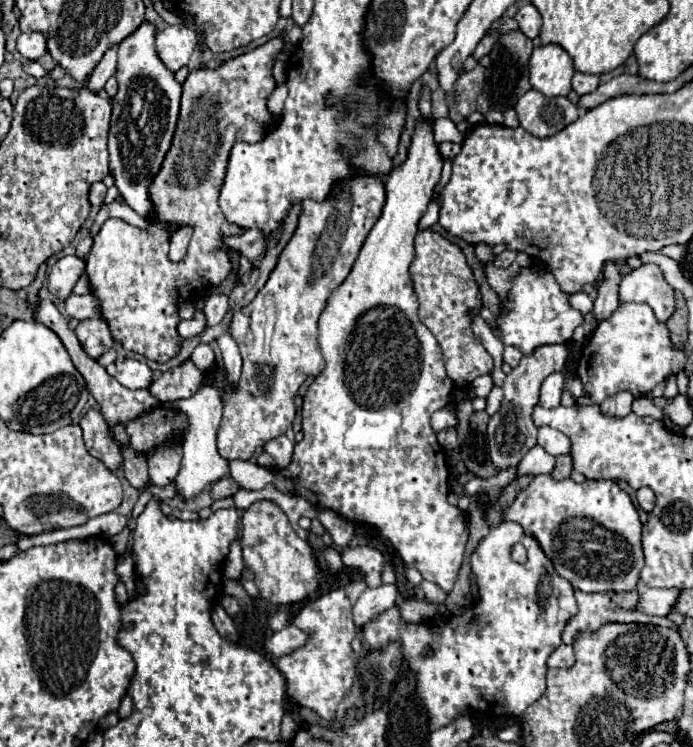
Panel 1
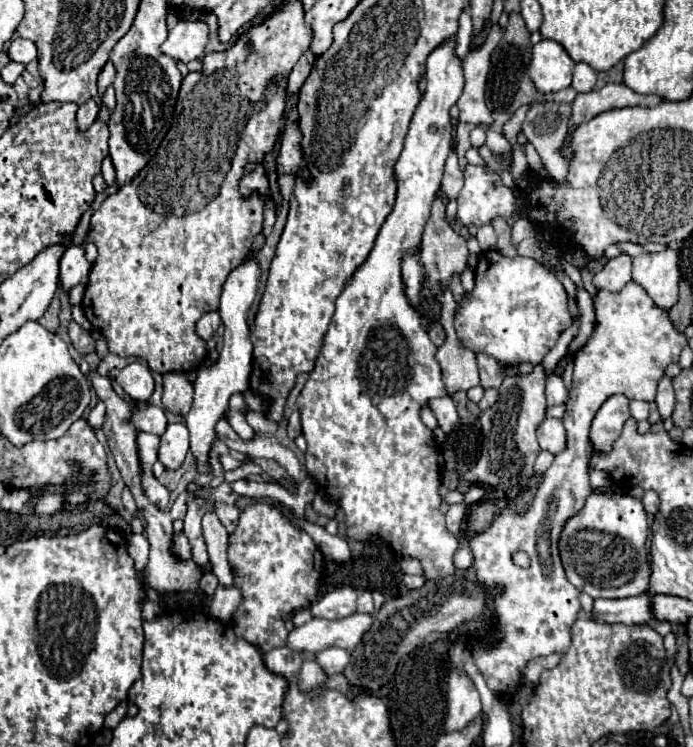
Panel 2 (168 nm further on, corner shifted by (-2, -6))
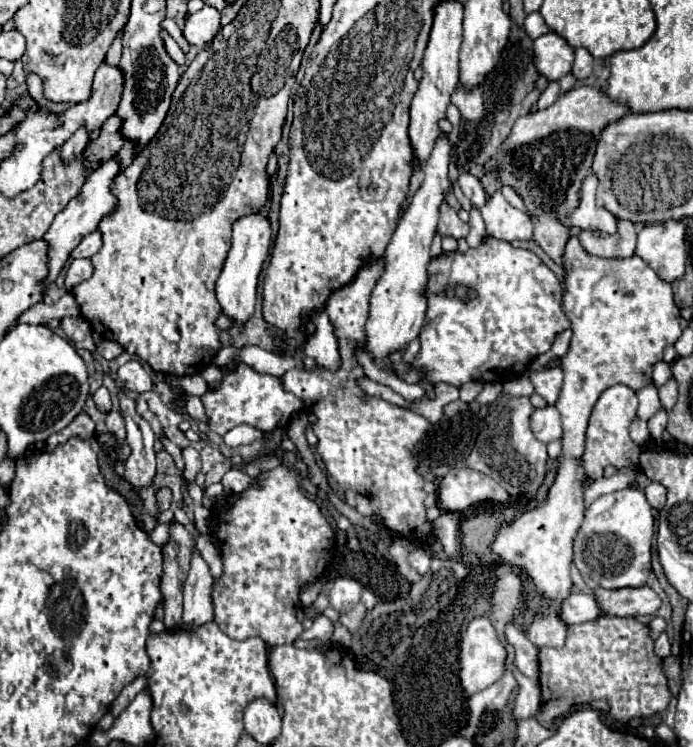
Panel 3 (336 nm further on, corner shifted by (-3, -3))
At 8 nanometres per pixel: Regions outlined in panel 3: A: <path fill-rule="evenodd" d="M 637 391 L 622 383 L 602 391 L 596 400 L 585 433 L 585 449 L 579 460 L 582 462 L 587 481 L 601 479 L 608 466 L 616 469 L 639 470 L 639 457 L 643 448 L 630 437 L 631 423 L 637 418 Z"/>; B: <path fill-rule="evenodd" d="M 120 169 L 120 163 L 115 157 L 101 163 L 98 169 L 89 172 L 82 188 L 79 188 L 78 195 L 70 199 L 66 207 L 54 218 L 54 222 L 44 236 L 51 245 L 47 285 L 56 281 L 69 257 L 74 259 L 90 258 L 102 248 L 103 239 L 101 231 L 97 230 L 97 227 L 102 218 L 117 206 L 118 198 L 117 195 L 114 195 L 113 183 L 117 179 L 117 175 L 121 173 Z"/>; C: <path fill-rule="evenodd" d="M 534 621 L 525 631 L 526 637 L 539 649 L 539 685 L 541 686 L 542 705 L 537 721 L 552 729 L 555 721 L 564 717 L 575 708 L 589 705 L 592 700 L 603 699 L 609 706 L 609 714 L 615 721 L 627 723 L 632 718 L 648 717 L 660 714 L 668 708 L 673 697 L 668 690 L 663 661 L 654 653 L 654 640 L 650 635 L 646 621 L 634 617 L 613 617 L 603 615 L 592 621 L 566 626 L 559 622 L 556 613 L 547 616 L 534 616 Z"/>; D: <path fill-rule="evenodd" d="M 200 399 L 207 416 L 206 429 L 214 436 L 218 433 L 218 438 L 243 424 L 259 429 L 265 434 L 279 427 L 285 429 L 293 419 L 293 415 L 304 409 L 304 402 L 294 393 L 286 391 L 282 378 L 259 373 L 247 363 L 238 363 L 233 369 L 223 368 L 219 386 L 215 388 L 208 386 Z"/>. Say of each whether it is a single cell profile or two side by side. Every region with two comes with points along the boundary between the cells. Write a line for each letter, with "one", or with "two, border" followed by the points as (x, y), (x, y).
A: one
B: two, border (96, 230), (90, 231), (71, 251), (70, 256)
C: two, border (566, 626), (565, 638), (561, 646), (545, 645), (538, 648)
D: one

